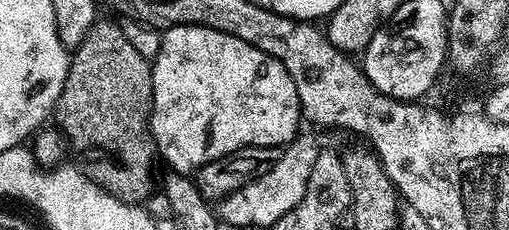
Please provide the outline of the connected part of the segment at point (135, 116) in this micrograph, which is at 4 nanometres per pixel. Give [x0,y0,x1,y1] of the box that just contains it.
[55,17,155,204]

